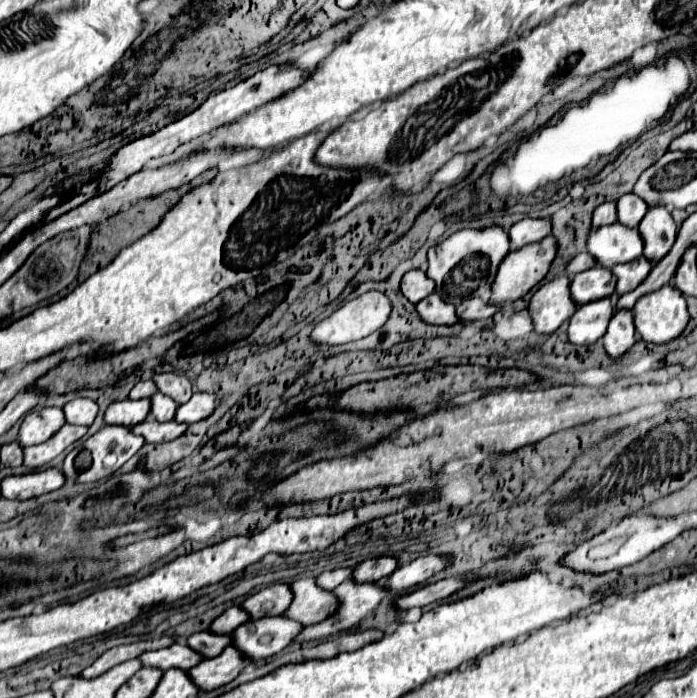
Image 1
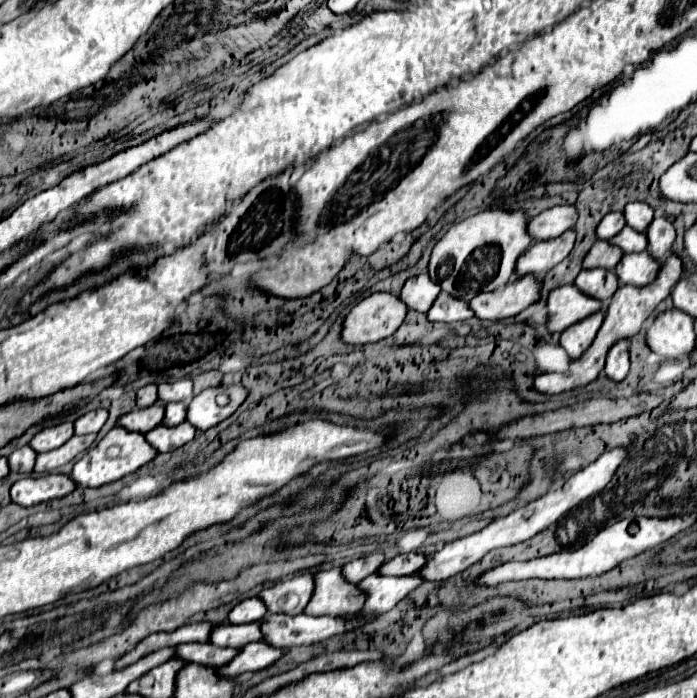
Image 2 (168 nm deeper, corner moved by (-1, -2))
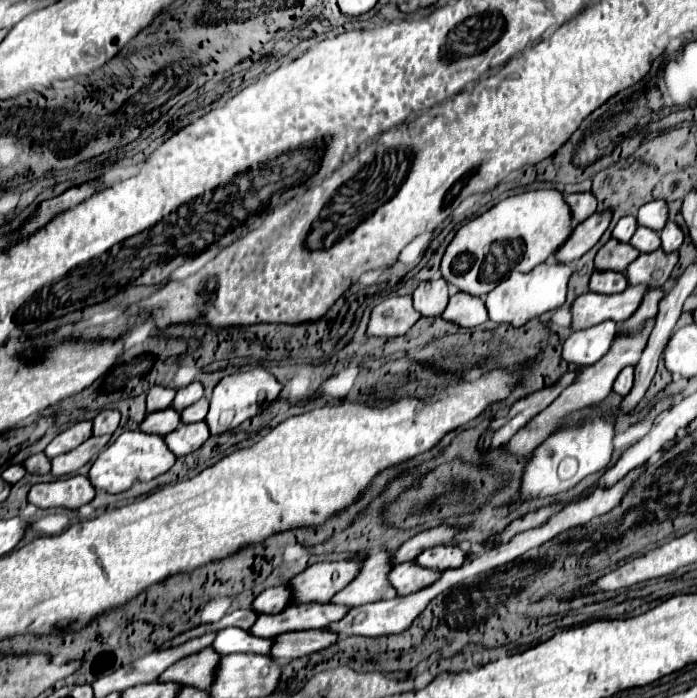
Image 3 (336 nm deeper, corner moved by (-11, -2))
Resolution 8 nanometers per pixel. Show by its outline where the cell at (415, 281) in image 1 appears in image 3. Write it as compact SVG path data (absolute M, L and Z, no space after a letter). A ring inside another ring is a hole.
M443 278L421 282L413 292L415 310L421 316L441 316L447 306L447 282Z

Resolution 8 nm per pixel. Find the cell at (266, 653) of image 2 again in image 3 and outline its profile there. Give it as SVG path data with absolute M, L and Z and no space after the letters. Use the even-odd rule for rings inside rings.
M299 630L299 632L287 632L275 638L275 644L271 648L271 656L275 660L291 660L301 658L319 650L325 650L333 646L339 640L339 636L331 630Z

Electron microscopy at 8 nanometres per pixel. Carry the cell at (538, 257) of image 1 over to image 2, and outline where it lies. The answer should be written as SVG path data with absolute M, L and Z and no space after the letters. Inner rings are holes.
M567 230L565 234L545 240L545 242L535 242L529 250L525 250L515 266L517 276L521 274L537 274L541 278L547 274L551 268L555 268L573 248L575 242L575 232Z

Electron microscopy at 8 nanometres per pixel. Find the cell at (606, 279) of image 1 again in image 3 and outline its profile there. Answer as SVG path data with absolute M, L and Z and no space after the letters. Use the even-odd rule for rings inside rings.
M595 270L589 282L589 290L597 292L597 294L617 294L623 292L627 288L627 278L621 272L613 272L613 270Z

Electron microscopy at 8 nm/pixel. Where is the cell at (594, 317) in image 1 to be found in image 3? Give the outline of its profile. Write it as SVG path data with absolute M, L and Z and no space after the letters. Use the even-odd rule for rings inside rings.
M601 322L599 326L573 332L563 344L563 360L581 366L593 366L603 358L603 354L607 354L615 334L615 322Z

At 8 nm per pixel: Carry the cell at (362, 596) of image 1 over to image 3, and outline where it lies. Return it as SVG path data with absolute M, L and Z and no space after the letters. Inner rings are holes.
M411 560L411 562L397 564L391 570L389 580L395 586L395 590L397 590L399 596L407 596L407 594L413 594L415 590L421 590L421 588L433 584L439 576L441 576L439 570L421 568L415 560Z

